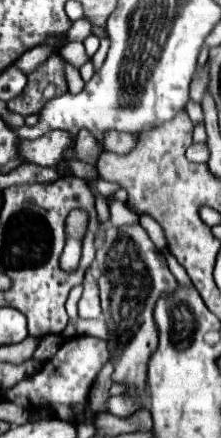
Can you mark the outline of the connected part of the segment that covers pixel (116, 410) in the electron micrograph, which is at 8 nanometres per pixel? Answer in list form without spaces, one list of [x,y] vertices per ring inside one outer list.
[[[110,397],[106,401],[106,411],[112,415],[118,415],[118,417],[130,417],[136,409],[138,409],[136,401],[128,401],[124,397]]]

